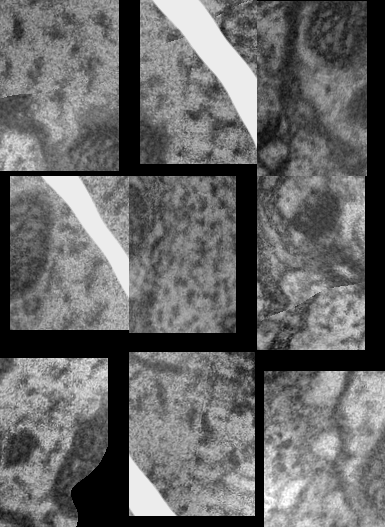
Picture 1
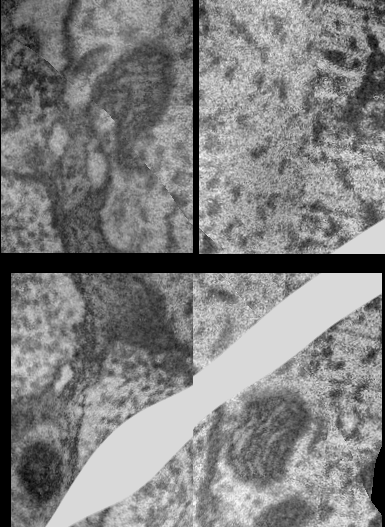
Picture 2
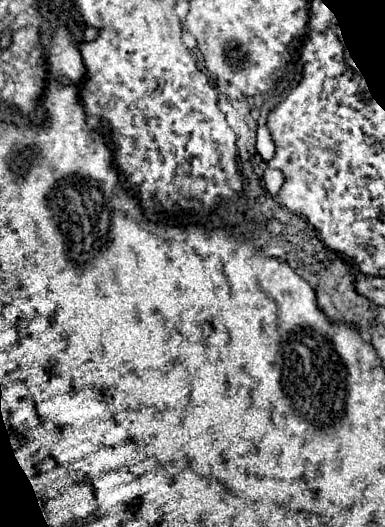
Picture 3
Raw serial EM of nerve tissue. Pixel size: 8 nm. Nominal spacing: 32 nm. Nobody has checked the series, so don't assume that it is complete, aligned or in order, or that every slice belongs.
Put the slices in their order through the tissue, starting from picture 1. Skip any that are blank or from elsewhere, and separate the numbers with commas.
1, 2, 3

